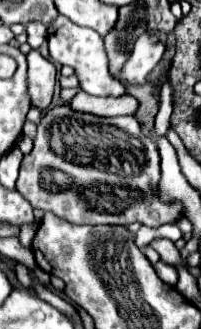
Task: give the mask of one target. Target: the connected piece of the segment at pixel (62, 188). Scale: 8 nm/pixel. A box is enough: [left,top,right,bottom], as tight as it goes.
[17,106,185,228]

